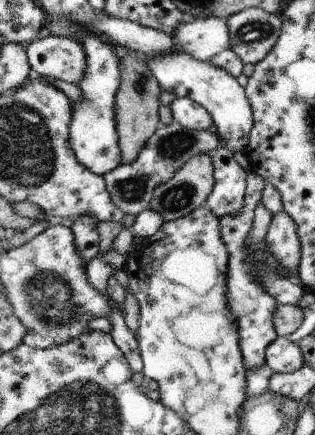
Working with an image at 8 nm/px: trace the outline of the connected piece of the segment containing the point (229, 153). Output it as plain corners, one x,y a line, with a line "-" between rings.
217,148
211,157
216,184
213,185
213,192
209,194
204,205
220,219
243,209
249,172
240,167
234,160
233,151
227,148

